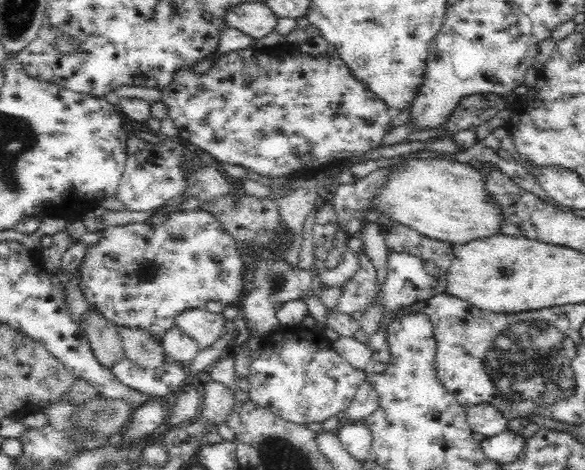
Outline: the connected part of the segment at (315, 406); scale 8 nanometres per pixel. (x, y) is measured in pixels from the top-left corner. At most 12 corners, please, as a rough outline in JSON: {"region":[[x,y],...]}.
{"region":[[280,326],[249,364],[249,399],[324,422],[367,380],[320,328]]}

